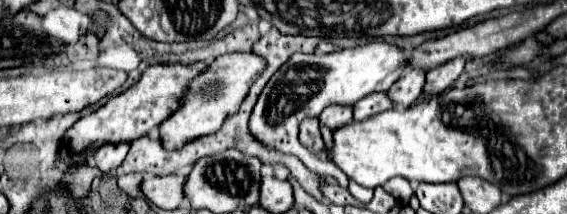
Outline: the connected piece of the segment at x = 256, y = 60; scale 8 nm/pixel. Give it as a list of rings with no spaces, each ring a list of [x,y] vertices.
[[[232,52],[218,56],[210,64],[210,68],[192,84],[194,88],[184,96],[184,106],[176,114],[172,114],[168,122],[162,122],[160,138],[164,142],[164,148],[176,150],[188,140],[216,132],[224,124],[226,116],[238,112],[242,100],[250,90],[250,84],[256,80],[260,70],[264,70],[264,60],[252,52]]]

